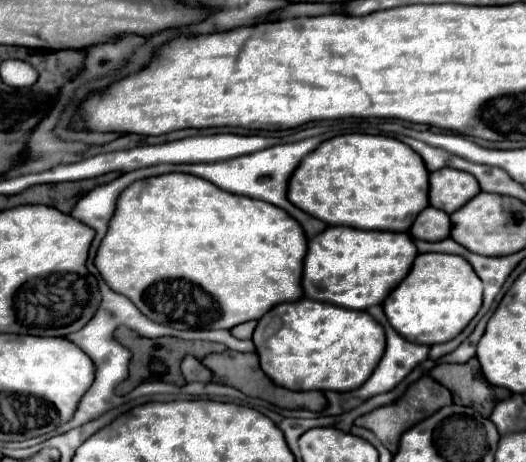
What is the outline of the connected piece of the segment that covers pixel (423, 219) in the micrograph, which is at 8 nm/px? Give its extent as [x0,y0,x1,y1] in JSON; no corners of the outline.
[411,207,451,241]

